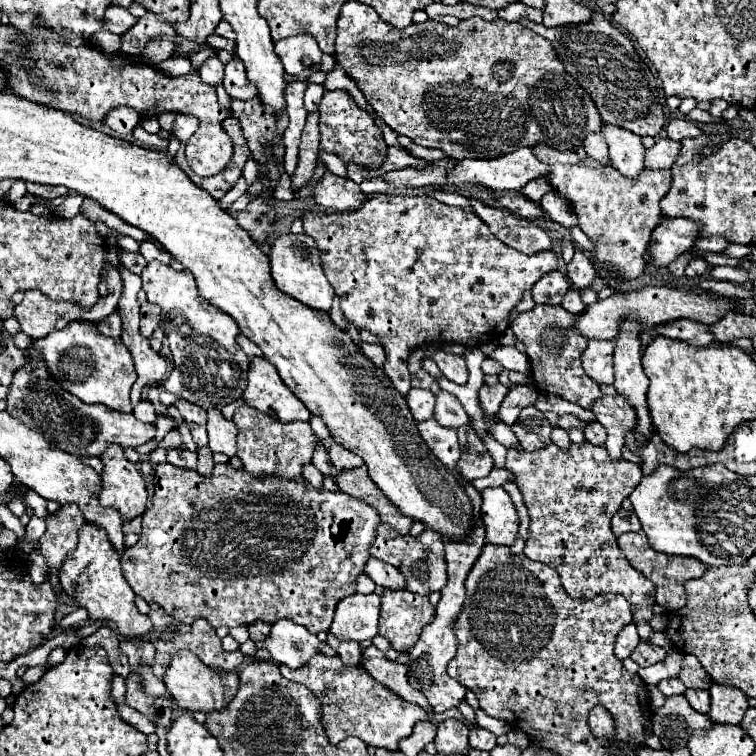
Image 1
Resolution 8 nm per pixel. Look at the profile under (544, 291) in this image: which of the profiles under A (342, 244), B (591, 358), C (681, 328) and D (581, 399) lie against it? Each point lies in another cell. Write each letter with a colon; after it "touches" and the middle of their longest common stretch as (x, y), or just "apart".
A: touches (540, 278)
B: apart
C: apart
D: touches (548, 303)

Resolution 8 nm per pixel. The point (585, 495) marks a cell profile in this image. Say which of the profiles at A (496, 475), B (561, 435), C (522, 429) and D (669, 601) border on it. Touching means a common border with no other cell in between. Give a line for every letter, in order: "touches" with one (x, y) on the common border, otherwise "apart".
A: touches (509, 471)
B: touches (560, 447)
C: touches (536, 449)
D: touches (636, 569)

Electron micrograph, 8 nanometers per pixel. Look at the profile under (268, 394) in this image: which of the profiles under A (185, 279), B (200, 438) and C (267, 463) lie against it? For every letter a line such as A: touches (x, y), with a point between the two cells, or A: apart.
A: touches (246, 379)
B: apart
C: touches (274, 416)

